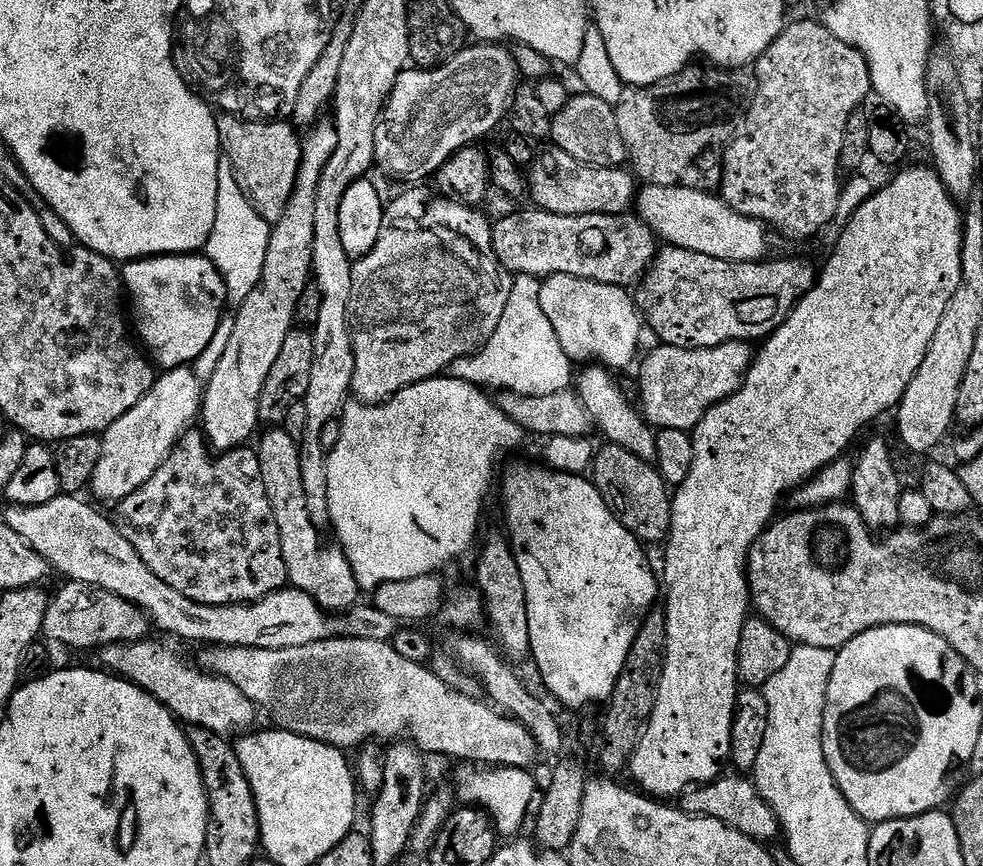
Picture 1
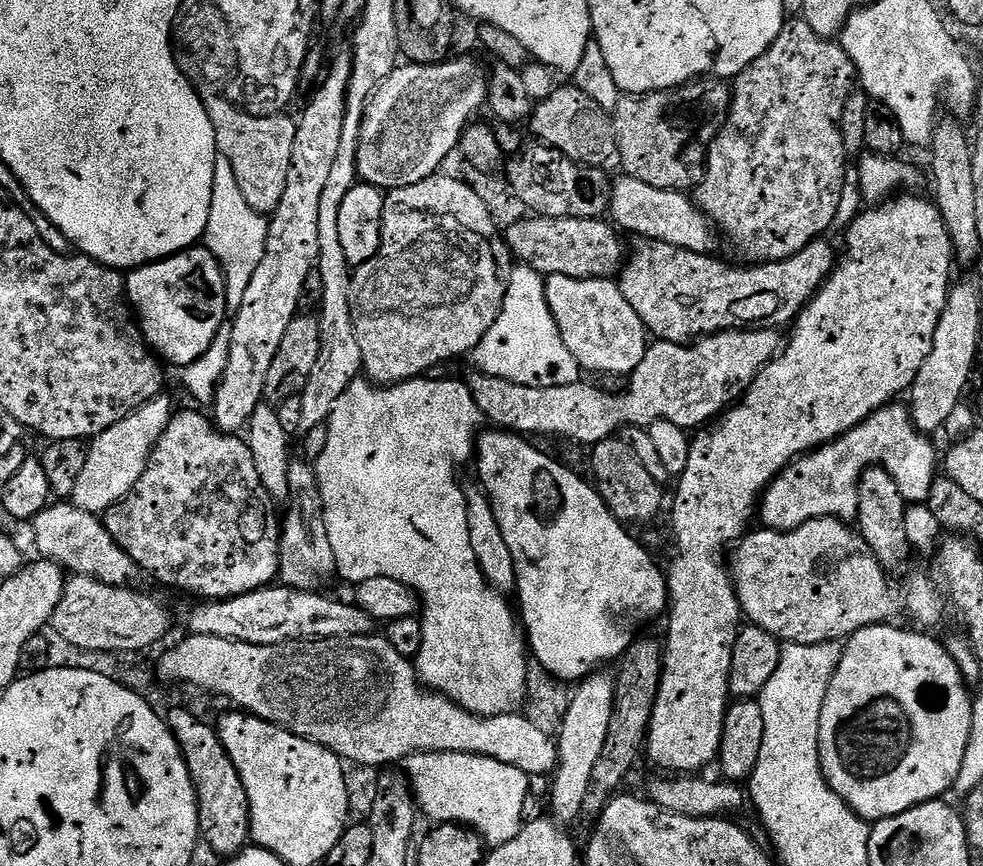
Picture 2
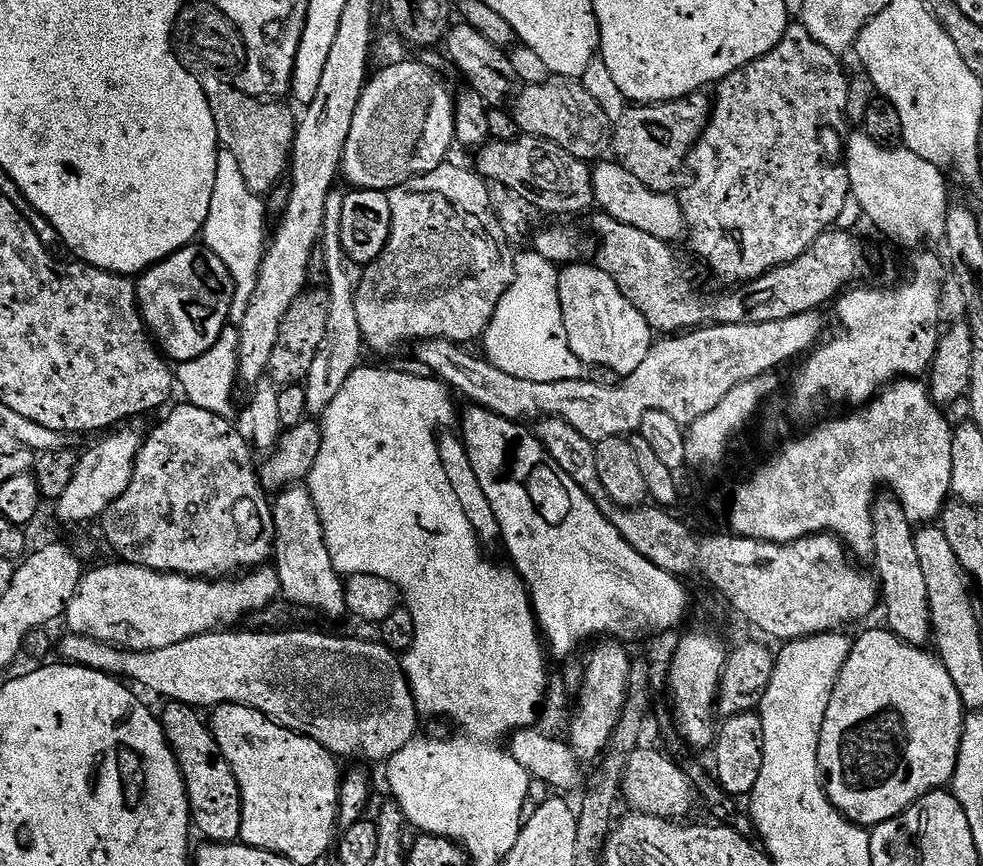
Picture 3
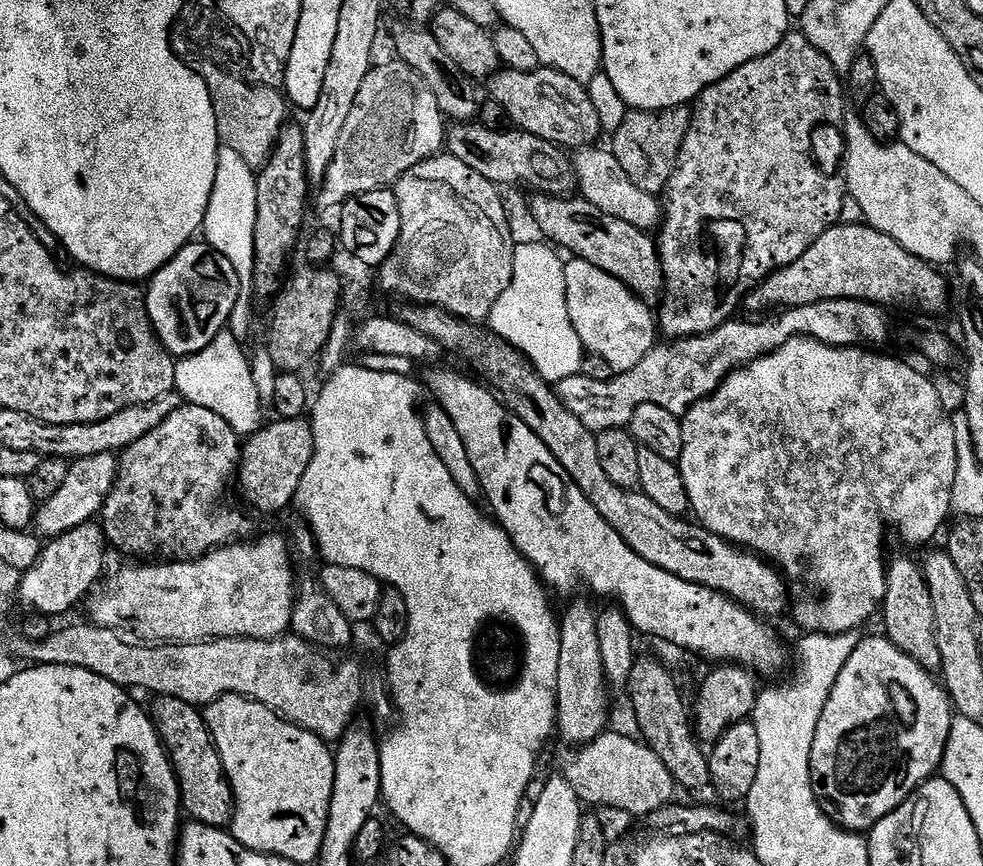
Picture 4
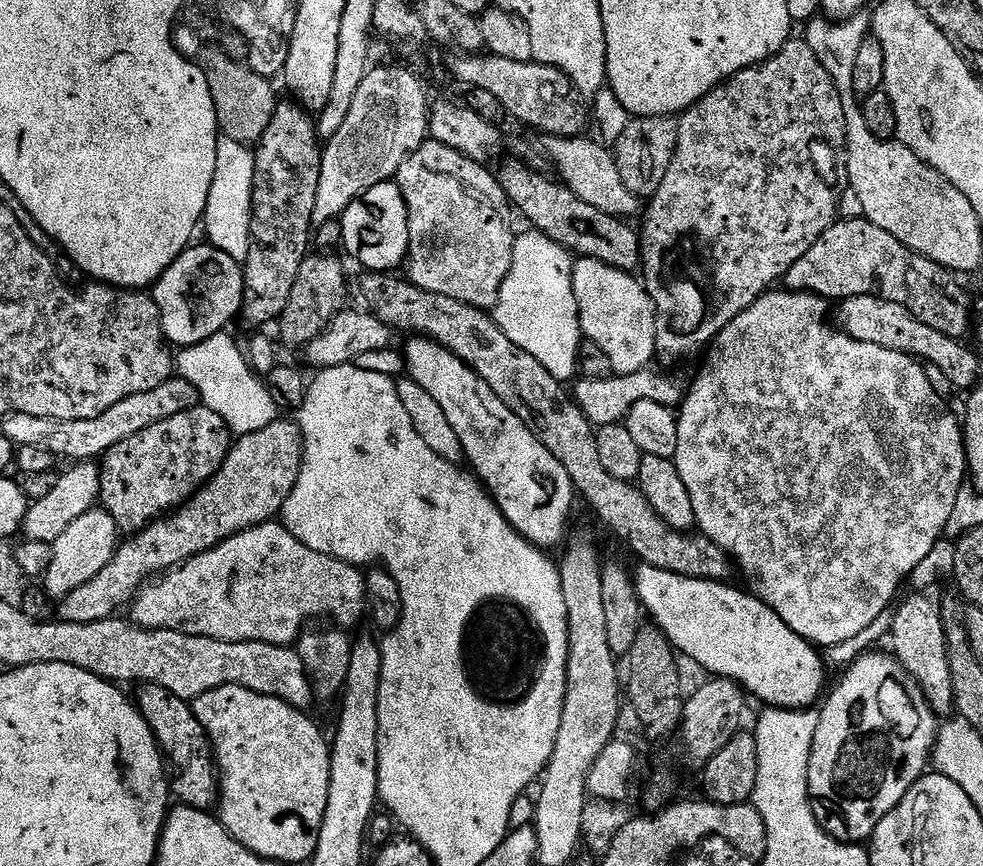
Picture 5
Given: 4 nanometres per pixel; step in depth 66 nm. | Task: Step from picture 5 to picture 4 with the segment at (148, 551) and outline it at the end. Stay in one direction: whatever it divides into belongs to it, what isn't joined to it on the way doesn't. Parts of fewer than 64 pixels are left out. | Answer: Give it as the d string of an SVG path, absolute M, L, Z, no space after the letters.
M299 416L293 420L273 419L273 424L265 423L260 431L253 432L243 441L238 469L240 492L248 504L253 504L260 512L280 512L289 503L295 501L298 486L302 486L302 478L306 478L306 470L314 458L314 430L311 419Z

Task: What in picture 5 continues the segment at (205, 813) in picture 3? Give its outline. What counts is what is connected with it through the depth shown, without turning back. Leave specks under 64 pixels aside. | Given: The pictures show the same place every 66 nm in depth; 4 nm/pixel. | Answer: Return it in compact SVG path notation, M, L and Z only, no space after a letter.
M145 684L139 691L134 696L134 703L140 709L142 718L146 718L157 744L160 745L161 753L170 758L170 768L174 773L170 788L175 799L177 796L180 804L203 812L215 809L220 798L220 782L212 741L209 740L202 722L198 722L191 703L178 698L178 694L170 694L170 690L162 686Z

